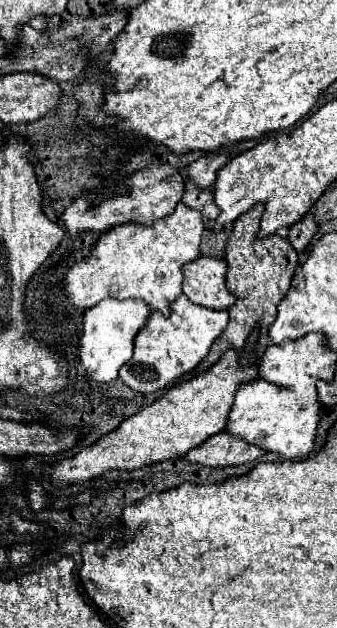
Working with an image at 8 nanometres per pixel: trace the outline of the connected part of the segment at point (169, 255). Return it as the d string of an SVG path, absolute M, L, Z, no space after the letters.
M178 204L170 216L154 222L152 226L140 226L140 224L114 226L96 240L90 256L68 268L60 284L60 292L78 310L88 310L104 298L118 298L118 300L138 298L144 300L150 310L158 310L166 314L170 310L170 304L182 294L182 266L200 256L202 232L204 232L202 214L184 204Z

